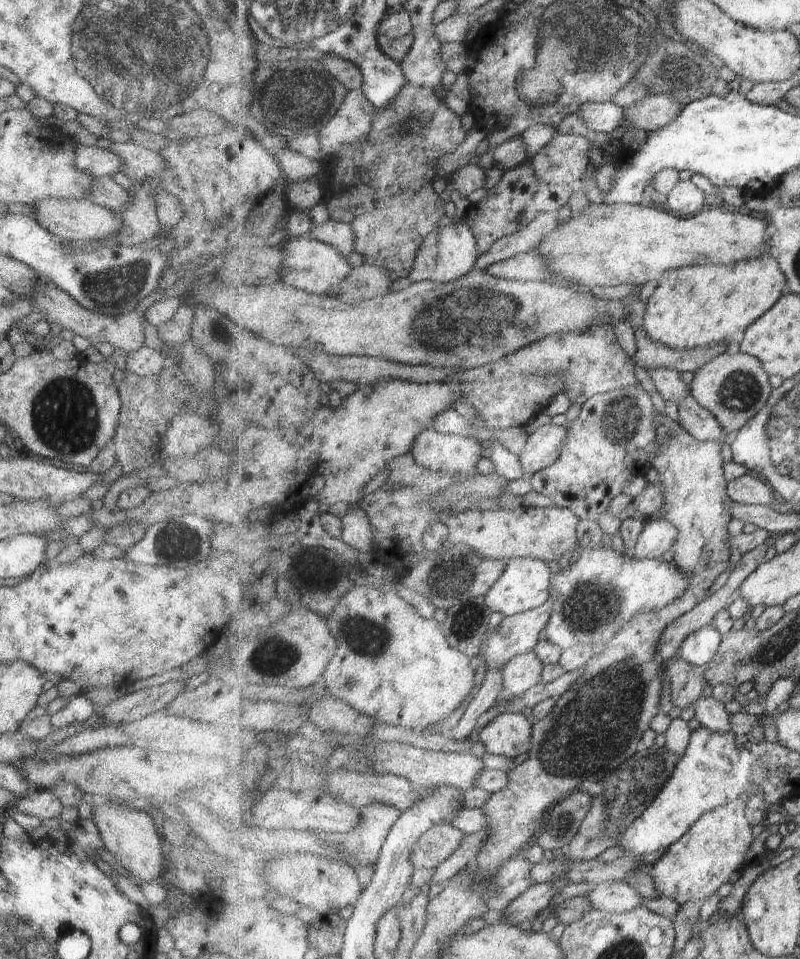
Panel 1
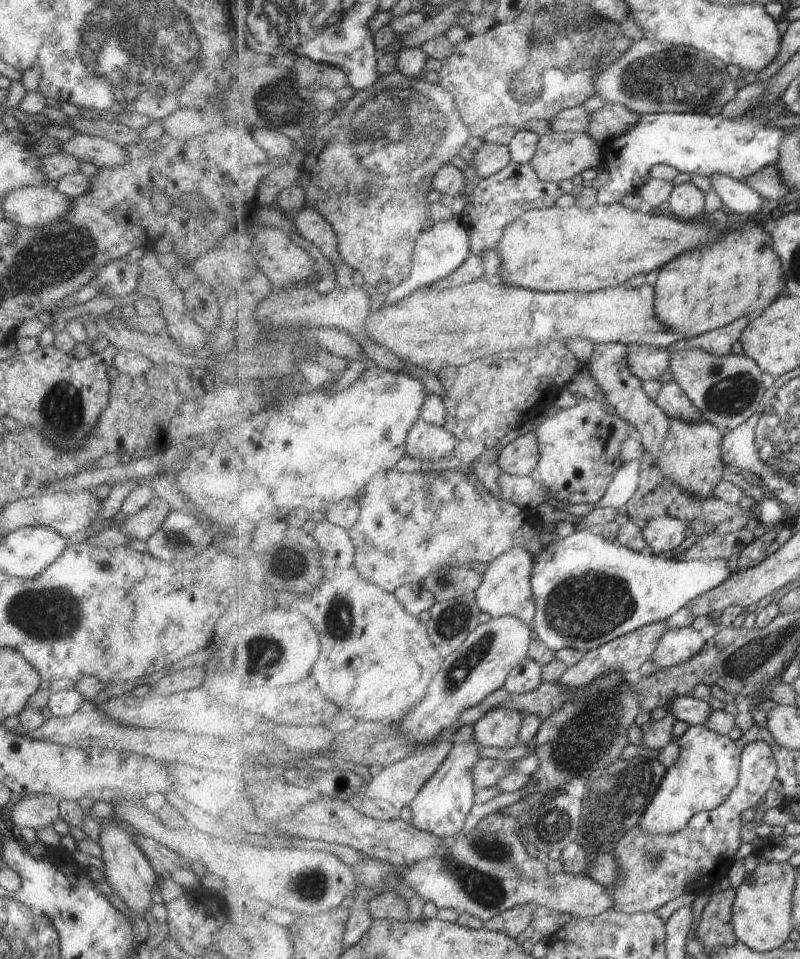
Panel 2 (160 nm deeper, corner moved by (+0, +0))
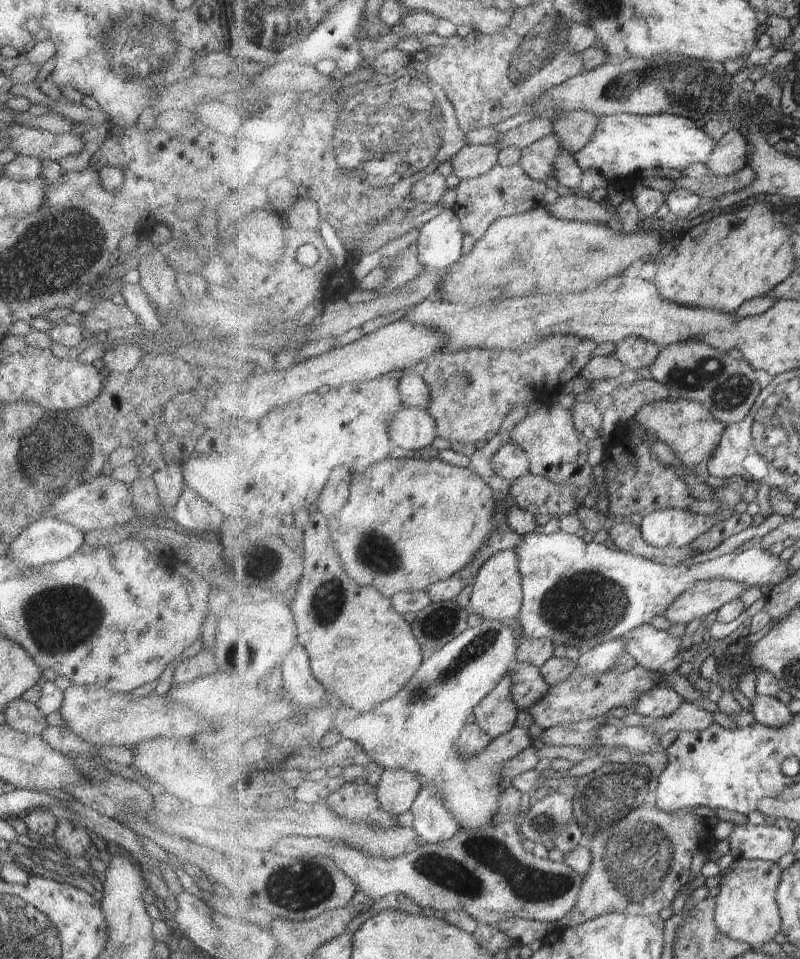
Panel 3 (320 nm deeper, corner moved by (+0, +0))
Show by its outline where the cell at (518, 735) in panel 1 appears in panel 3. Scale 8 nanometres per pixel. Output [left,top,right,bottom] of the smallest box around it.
[474,674,520,740]

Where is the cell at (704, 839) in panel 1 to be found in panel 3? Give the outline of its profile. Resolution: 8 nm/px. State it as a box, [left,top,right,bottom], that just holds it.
[559,800,719,929]

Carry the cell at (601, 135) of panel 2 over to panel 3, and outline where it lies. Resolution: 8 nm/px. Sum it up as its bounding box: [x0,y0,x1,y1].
[553,110,601,156]

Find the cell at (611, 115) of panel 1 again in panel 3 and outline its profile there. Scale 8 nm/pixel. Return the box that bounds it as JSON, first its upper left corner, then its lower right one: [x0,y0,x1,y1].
[495,116,555,151]

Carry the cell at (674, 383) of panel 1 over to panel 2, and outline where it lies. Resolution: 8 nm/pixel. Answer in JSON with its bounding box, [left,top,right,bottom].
[627,345,671,381]

